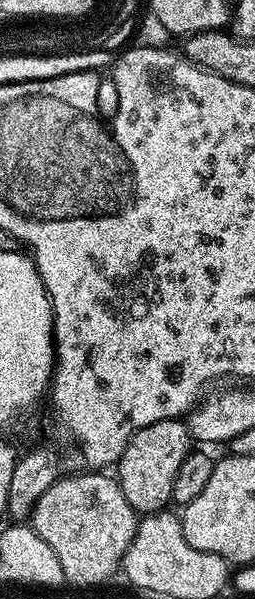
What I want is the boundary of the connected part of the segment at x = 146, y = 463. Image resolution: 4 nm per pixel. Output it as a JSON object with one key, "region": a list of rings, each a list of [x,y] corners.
{"region":[[[182,418],[152,422],[152,426],[144,426],[144,430],[136,430],[136,434],[132,434],[116,465],[116,479],[120,490],[124,490],[124,498],[128,498],[135,512],[161,512],[173,501],[176,470],[180,470],[180,462],[184,462],[191,450],[190,425]]]}

